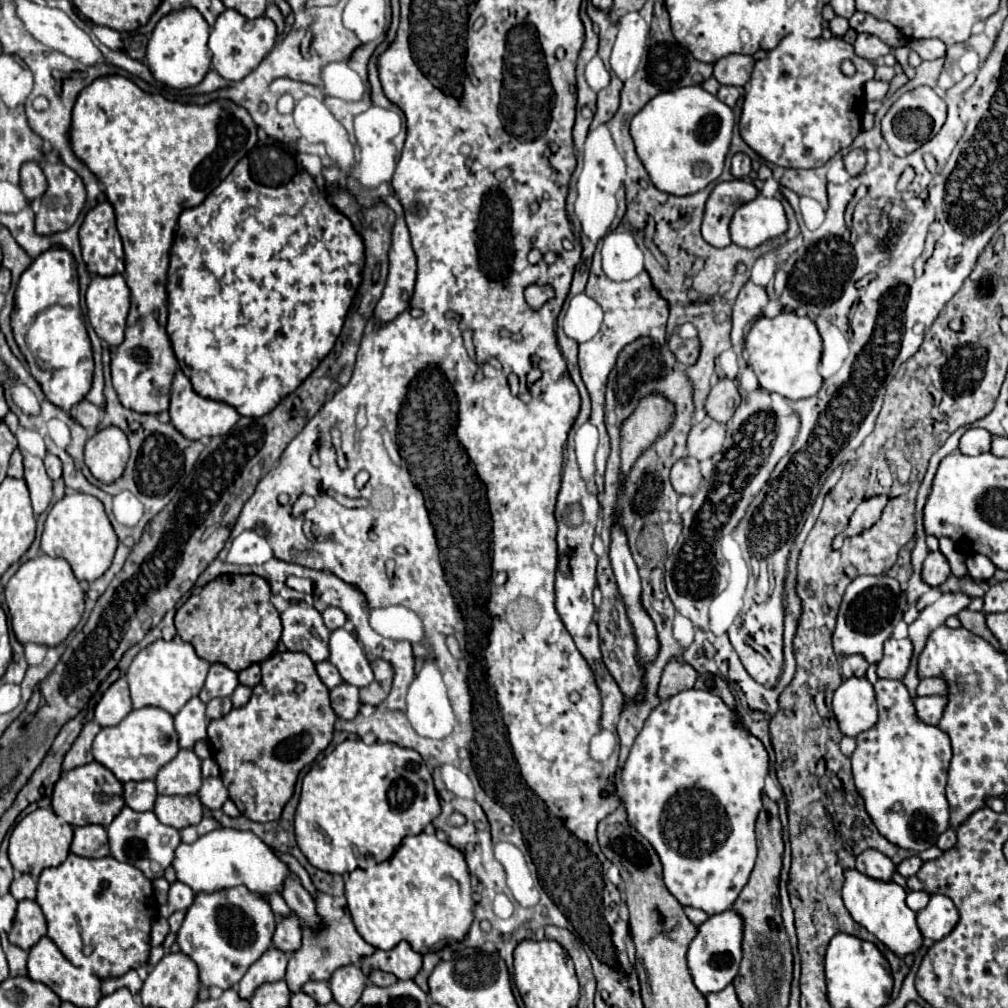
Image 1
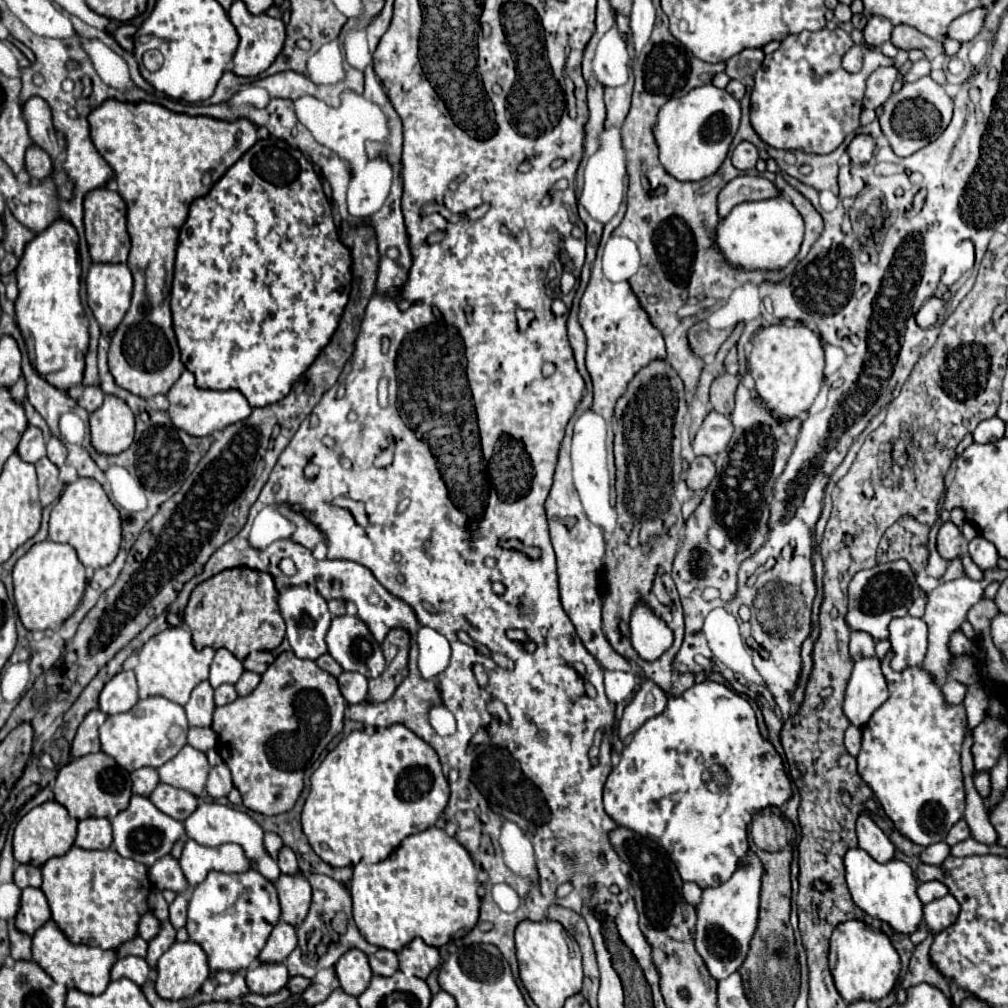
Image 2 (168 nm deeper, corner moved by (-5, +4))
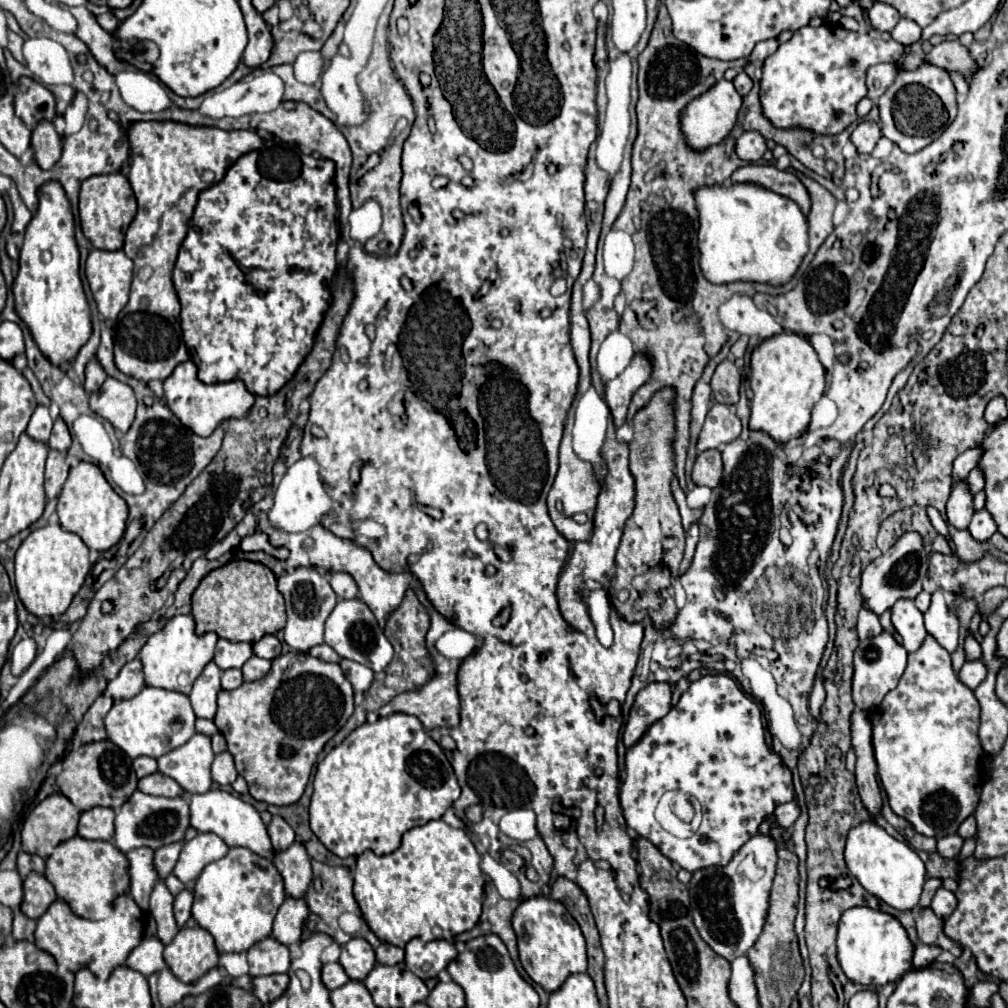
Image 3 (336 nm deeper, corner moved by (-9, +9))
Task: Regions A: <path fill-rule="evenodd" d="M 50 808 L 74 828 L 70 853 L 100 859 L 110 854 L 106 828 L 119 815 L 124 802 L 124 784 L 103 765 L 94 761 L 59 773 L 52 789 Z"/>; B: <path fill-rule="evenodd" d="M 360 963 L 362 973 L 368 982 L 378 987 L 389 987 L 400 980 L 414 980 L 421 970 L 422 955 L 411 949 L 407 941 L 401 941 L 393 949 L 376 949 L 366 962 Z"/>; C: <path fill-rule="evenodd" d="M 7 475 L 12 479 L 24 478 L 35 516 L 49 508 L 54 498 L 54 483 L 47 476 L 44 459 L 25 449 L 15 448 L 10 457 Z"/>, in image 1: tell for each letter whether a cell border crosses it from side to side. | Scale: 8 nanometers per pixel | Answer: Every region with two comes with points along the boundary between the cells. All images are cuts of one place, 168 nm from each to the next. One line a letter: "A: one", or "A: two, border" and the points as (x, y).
A: two, border (106, 827), (101, 824), (85, 824), (74, 828)
B: two, border (368, 978), (374, 971), (386, 971), (392, 972), (399, 980)
C: two, border (20, 449), (22, 463), (24, 477)

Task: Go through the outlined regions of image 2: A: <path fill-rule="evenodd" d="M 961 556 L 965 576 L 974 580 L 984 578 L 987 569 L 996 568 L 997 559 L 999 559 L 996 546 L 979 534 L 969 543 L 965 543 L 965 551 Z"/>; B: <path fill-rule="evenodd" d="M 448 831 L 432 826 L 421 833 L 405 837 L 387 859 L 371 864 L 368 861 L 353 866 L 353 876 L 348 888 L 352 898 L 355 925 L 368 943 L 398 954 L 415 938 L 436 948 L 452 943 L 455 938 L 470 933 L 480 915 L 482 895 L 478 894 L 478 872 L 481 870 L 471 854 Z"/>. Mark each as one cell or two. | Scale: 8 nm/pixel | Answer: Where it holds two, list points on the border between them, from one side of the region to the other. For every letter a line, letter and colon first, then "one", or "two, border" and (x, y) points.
A: two, border (965, 551), (973, 561), (984, 572)
B: one

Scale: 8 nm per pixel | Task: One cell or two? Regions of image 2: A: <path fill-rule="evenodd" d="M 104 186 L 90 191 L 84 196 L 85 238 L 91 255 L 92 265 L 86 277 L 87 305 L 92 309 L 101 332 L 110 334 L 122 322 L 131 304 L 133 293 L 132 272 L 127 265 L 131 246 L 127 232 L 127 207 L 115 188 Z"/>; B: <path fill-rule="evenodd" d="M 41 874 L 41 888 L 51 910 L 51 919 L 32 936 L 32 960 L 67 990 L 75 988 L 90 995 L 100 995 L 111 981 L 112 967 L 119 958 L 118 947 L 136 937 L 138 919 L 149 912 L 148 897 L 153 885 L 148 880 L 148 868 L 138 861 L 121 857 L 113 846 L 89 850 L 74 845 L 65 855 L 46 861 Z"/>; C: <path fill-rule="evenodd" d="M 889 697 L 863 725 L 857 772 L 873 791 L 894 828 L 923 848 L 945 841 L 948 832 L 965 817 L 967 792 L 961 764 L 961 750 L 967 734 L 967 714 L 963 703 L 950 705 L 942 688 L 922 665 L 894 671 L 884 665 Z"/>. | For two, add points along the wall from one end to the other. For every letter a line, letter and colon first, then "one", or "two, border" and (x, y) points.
A: two, border (126, 262), (109, 262), (93, 263)
B: two, border (51, 919), (74, 942), (98, 945), (104, 949), (112, 948), (116, 950)
C: one

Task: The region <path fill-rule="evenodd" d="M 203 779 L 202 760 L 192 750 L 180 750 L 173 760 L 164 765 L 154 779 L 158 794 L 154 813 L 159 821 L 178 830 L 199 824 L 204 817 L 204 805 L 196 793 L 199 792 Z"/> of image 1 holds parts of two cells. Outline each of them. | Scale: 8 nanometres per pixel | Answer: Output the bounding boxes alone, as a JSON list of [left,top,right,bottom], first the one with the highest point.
[[154,750,203,795],[154,794,204,830]]

